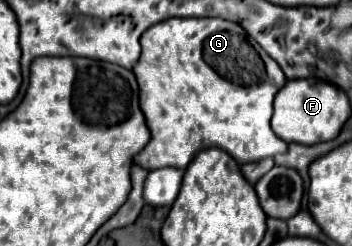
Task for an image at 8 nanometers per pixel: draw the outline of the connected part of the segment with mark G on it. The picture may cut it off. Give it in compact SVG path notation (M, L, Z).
M167 19L141 35L141 47L143 51L133 73L139 83L139 105L151 129L151 141L135 159L137 165L149 171L161 167L185 169L195 153L207 147L227 151L239 165L287 153L287 143L277 139L269 125L275 93L287 83L287 77L277 63L275 67L265 67L269 57L265 57L241 25L227 19Z

